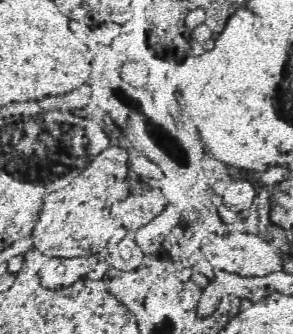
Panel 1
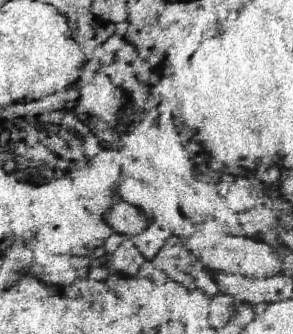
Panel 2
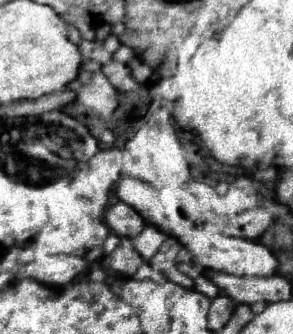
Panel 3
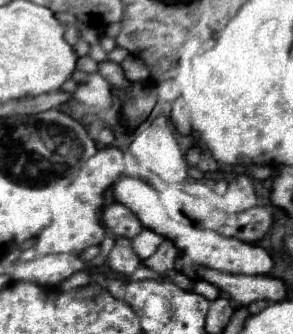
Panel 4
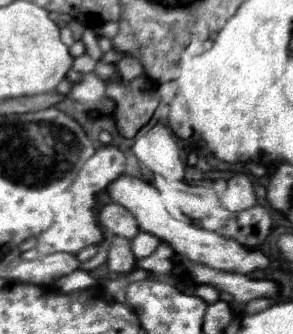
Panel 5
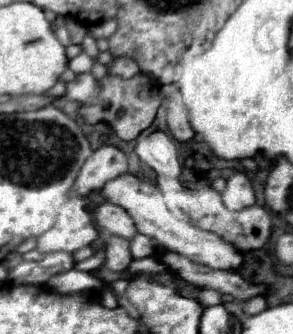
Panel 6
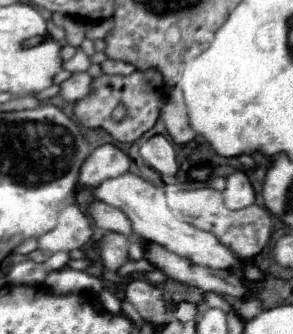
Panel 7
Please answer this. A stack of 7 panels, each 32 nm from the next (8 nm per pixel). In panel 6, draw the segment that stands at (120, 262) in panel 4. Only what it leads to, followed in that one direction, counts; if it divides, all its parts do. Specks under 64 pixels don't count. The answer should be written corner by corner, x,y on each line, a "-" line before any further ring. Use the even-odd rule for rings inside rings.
110,236
110,240
106,242
106,268
112,272
124,272
130,262
130,240
122,236

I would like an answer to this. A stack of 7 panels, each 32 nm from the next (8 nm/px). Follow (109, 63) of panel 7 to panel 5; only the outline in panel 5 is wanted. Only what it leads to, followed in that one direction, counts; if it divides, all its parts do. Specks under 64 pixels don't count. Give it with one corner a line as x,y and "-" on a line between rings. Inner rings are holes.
125,56
115,63
118,75
125,80
132,80
141,76
141,72
146,75
146,70
142,64
134,57

